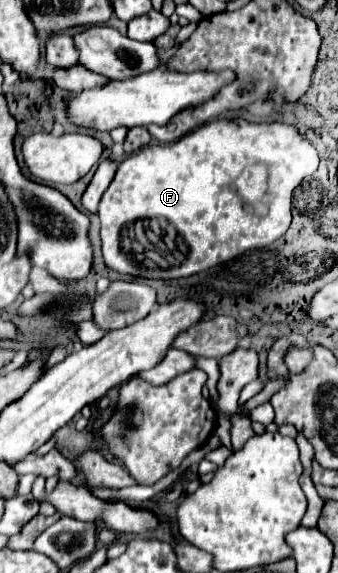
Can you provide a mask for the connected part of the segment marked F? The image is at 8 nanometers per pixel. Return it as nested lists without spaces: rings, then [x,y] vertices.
[[[218,118],[212,120],[190,134],[182,136],[178,142],[172,144],[156,144],[156,146],[146,146],[130,156],[126,156],[104,192],[98,208],[100,216],[100,236],[102,236],[102,256],[106,268],[118,272],[118,274],[128,274],[136,276],[134,262],[126,258],[120,250],[120,230],[126,226],[126,222],[136,222],[142,218],[166,218],[174,228],[176,228],[176,240],[174,240],[174,252],[180,242],[184,248],[180,248],[180,260],[168,262],[168,254],[164,254],[164,262],[156,270],[146,270],[150,278],[156,280],[172,280],[172,278],[188,278],[194,274],[200,274],[202,270],[208,270],[220,262],[232,260],[234,256],[246,252],[246,250],[256,250],[270,246],[274,240],[278,240],[290,226],[292,220],[292,192],[308,180],[320,164],[316,148],[298,134],[294,126],[282,124],[282,122],[272,122],[272,124],[252,124],[244,122],[242,118],[238,120],[226,120]]]

